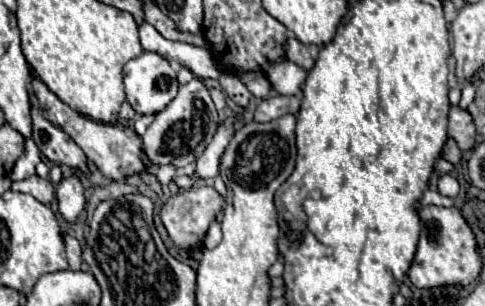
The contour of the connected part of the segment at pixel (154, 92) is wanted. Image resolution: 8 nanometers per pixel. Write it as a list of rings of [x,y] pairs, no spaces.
[[[144,51],[142,55],[130,59],[124,69],[124,87],[126,87],[126,99],[132,105],[132,109],[140,115],[150,115],[150,113],[158,113],[162,111],[174,97],[178,91],[178,79],[176,79],[176,71],[170,67],[168,59],[154,53],[154,51]]]

